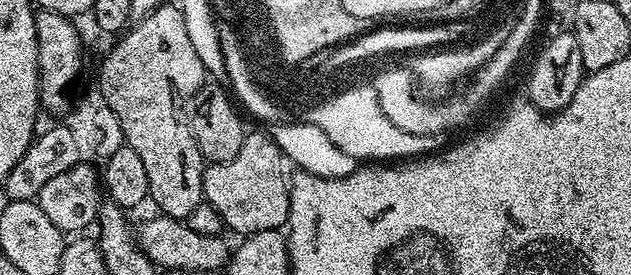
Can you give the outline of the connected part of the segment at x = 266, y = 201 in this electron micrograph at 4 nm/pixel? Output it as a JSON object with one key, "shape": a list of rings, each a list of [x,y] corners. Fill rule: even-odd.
{"shape":[[[246,133],[243,148],[238,154],[226,162],[211,162],[204,167],[201,176],[201,193],[204,201],[209,203],[222,218],[224,225],[233,229],[237,236],[248,236],[255,232],[268,230],[281,230],[289,221],[289,180],[290,175],[285,174],[287,159],[275,140],[268,133]]]}

